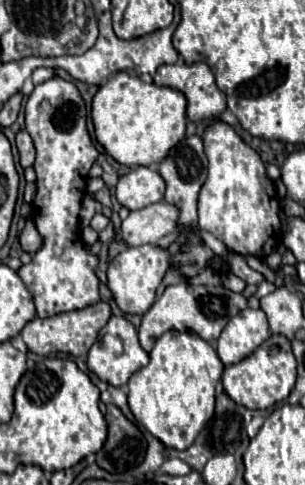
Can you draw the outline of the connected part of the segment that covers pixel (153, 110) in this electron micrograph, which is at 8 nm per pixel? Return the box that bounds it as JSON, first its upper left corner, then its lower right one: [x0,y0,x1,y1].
[92,73,186,165]

